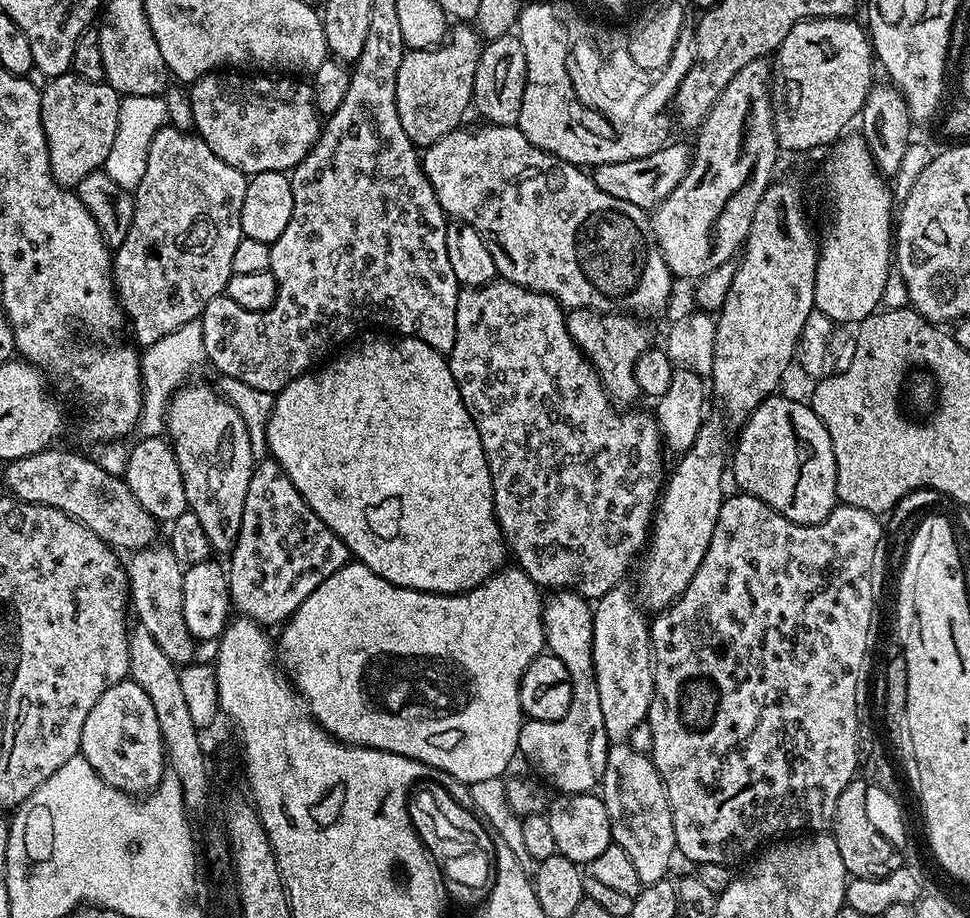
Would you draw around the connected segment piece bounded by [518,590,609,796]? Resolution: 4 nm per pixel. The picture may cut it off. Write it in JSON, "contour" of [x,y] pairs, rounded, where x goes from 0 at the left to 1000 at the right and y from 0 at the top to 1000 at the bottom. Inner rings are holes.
{"contour":[[[577,643],[566,649],[569,650],[564,650],[561,659],[563,706],[568,714],[579,717],[579,725],[588,730],[590,764],[588,773],[584,773],[579,782],[554,784],[551,791],[537,792],[534,819],[558,841],[556,844],[566,855],[569,853],[574,858],[574,864],[591,867],[597,863],[610,863],[613,854],[615,857],[622,851],[628,809],[610,724],[610,662],[595,645]]]}

